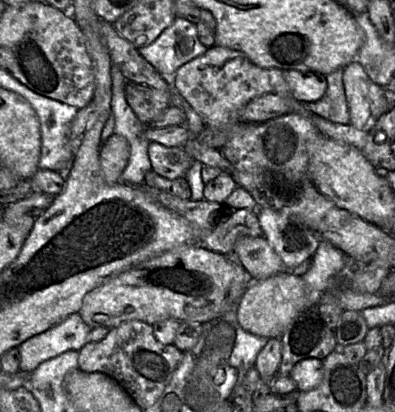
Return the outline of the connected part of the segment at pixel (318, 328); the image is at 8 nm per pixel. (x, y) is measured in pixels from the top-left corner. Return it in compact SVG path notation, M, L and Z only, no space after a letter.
M318 304L302 309L279 338L282 342L282 356L275 375L277 377L288 376L294 365L301 360L317 358L322 361L337 347L335 331L322 319Z

